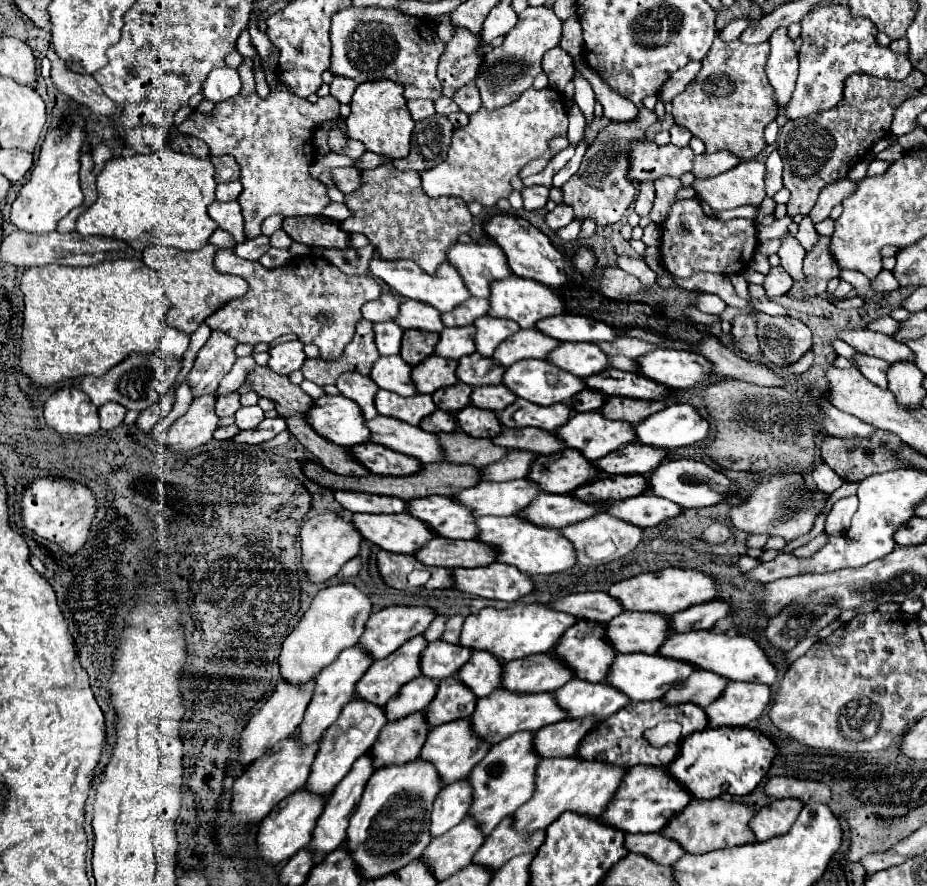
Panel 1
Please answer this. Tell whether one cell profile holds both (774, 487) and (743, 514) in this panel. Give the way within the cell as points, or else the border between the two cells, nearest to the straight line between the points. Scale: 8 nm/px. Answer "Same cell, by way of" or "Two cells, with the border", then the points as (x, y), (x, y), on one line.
Same cell, by way of (760, 502)

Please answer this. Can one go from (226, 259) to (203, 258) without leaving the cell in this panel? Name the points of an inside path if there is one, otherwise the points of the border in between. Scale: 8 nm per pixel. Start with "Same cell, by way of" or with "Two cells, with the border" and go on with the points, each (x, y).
Two cells, with the border (246, 294), (248, 292), (248, 282), (246, 279), (239, 275), (224, 273), (216, 269), (214, 257), (218, 254), (219, 248)

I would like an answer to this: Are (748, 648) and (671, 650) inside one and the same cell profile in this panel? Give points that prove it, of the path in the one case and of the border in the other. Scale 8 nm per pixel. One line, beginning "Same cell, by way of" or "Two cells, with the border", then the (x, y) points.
Same cell, by way of (710, 647)

